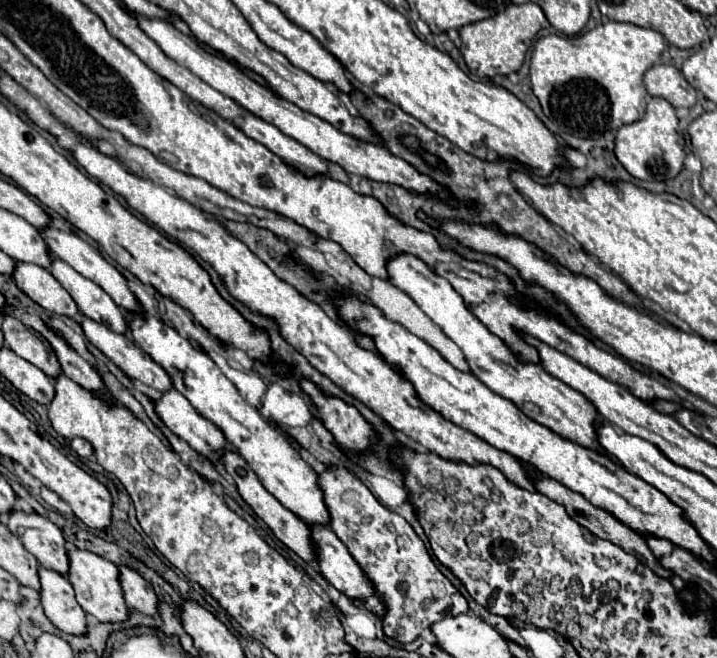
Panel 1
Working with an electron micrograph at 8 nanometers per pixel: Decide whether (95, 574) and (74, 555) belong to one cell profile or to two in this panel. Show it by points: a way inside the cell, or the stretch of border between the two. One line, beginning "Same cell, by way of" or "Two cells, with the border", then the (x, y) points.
Same cell, by way of (88, 559)

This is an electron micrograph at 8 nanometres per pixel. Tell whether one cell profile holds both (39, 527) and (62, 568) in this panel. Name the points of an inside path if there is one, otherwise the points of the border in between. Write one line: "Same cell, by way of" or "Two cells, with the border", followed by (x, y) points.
Same cell, by way of (60, 543)

